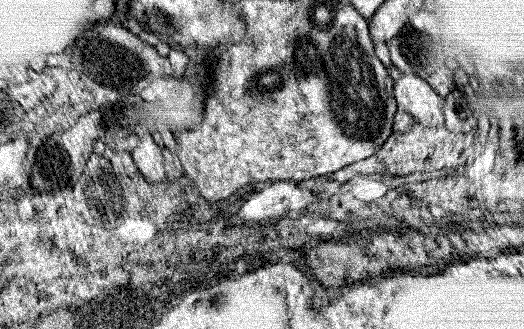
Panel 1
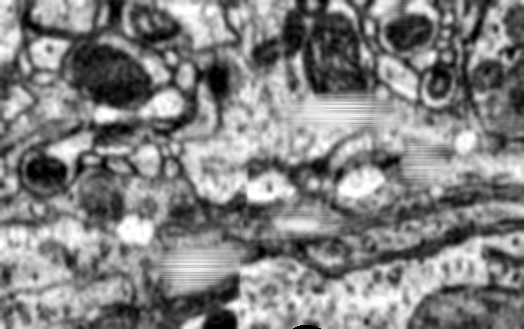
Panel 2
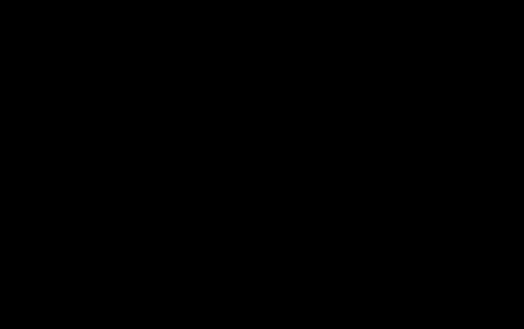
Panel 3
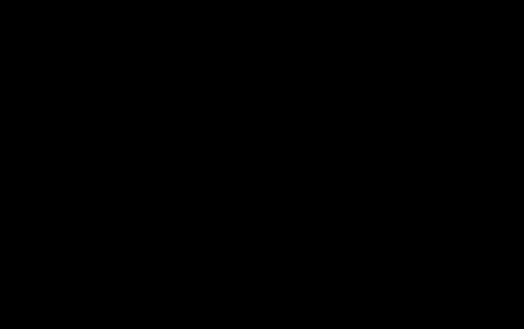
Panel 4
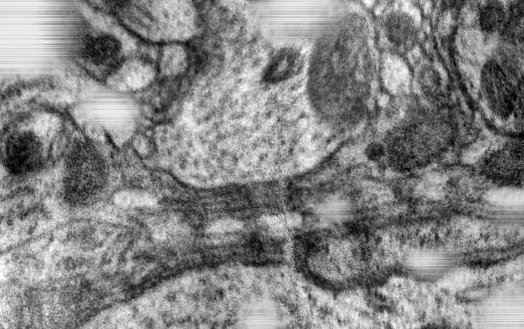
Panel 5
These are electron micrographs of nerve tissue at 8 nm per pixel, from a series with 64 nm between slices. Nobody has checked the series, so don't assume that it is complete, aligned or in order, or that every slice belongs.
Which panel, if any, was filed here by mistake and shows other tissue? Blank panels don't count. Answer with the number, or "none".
none

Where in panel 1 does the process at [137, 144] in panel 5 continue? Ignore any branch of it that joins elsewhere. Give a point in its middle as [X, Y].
[172, 162]

